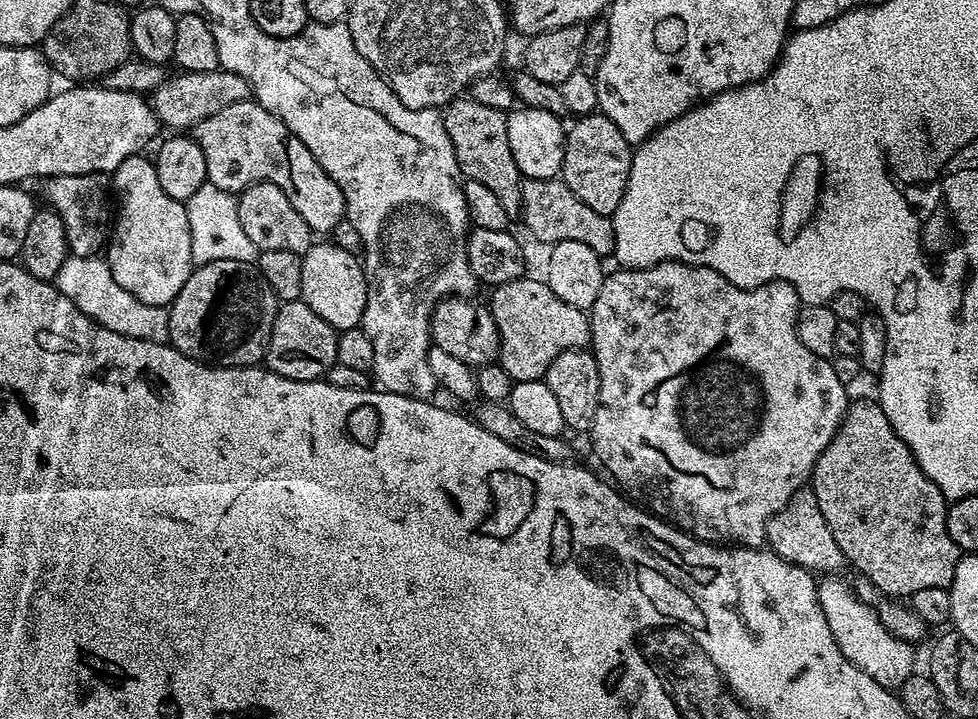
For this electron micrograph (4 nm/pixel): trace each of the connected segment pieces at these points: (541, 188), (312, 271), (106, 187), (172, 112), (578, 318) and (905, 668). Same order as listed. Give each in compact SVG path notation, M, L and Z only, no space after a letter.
M521 179L522 186L522 221L528 232L545 246L558 242L582 242L582 246L590 246L594 254L601 258L611 257L614 253L614 226L609 217L598 214L598 210L590 210L582 198L574 195L574 190L564 184L563 179L529 180Z
M331 242L313 243L311 250L304 253L302 257L302 294L300 299L306 302L306 306L310 306L310 310L314 310L314 314L318 314L318 318L330 322L330 326L336 329L337 333L361 327L366 310L366 274L361 257L357 253L342 250L342 246Z
M82 174L81 176L49 176L43 181L44 200L51 211L62 218L66 238L68 239L68 251L74 256L100 256L105 251L110 239L110 217L114 212L114 200L110 195L110 184L103 175Z
M223 70L214 72L186 72L181 71L180 76L165 79L164 83L156 87L151 93L150 103L161 125L168 130L190 130L202 118L210 118L210 114L218 114L218 110L226 110L226 106L234 106L234 102L242 102L252 96L252 87L246 78L238 78Z
M521 278L497 284L491 289L492 317L500 335L499 365L513 382L543 380L550 362L571 348L588 348L592 343L592 322L583 308L562 302L543 279Z
M840 578L821 579L816 593L822 606L822 614L826 614L826 623L830 626L830 634L834 634L834 642L838 642L838 650L842 650L844 657L850 662L854 662L854 666L858 666L858 670L870 674L870 678L874 678L874 682L878 682L878 686L893 690L900 689L902 682L906 682L906 678L910 678L917 671L916 652L912 649L915 647L909 641L898 640L891 632L888 632L875 607L861 599L851 583L847 584L844 580L836 579Z

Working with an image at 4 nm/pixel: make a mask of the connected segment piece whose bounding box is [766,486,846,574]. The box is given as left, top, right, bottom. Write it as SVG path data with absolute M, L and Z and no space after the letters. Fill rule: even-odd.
M808 486L799 488L784 509L770 518L766 544L786 562L802 566L813 574L836 574L846 564L842 550L838 550L838 542L834 542L834 534L830 534L830 526L826 526L826 518L822 518L818 498L814 498Z

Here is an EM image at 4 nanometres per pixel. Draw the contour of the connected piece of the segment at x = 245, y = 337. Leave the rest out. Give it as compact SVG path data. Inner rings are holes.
M233 260L201 264L193 267L190 278L186 278L186 286L178 290L168 308L170 343L191 360L199 360L202 364L218 368L251 368L264 359L270 342L270 330L274 330L277 307L278 301L274 290L270 290L270 282L266 282L266 278L262 278L260 271L252 264Z

